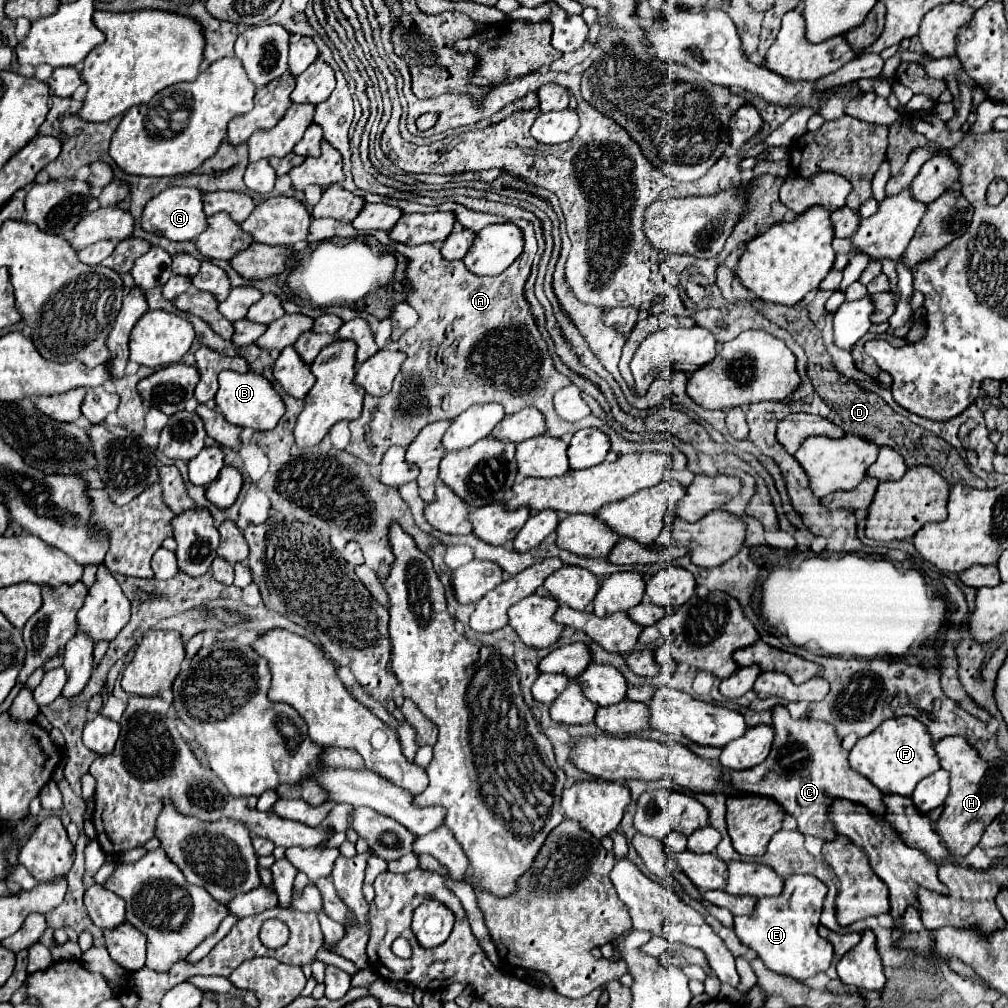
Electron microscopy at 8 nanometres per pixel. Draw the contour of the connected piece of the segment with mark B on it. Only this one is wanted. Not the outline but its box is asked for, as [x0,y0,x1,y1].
[215,371,285,431]

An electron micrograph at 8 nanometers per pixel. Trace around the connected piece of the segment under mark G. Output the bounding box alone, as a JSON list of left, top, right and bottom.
[141,187,207,241]

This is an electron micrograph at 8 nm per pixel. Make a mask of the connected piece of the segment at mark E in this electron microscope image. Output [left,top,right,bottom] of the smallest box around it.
[735,875,833,981]

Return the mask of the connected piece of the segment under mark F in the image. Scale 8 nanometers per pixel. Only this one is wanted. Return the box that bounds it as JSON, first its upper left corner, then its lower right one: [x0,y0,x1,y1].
[849,717,939,797]

